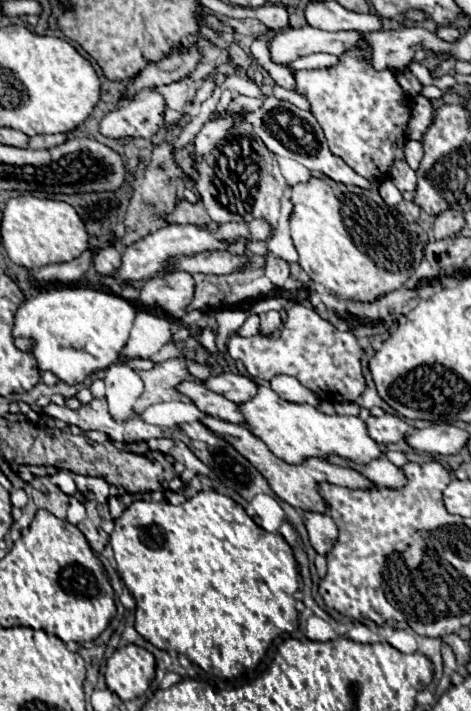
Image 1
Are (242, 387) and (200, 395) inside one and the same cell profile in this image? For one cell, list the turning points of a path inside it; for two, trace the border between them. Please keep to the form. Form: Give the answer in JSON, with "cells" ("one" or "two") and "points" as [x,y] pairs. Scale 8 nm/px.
{"cells":"two","points":[[201,383],[208,390],[221,394],[239,405]]}

